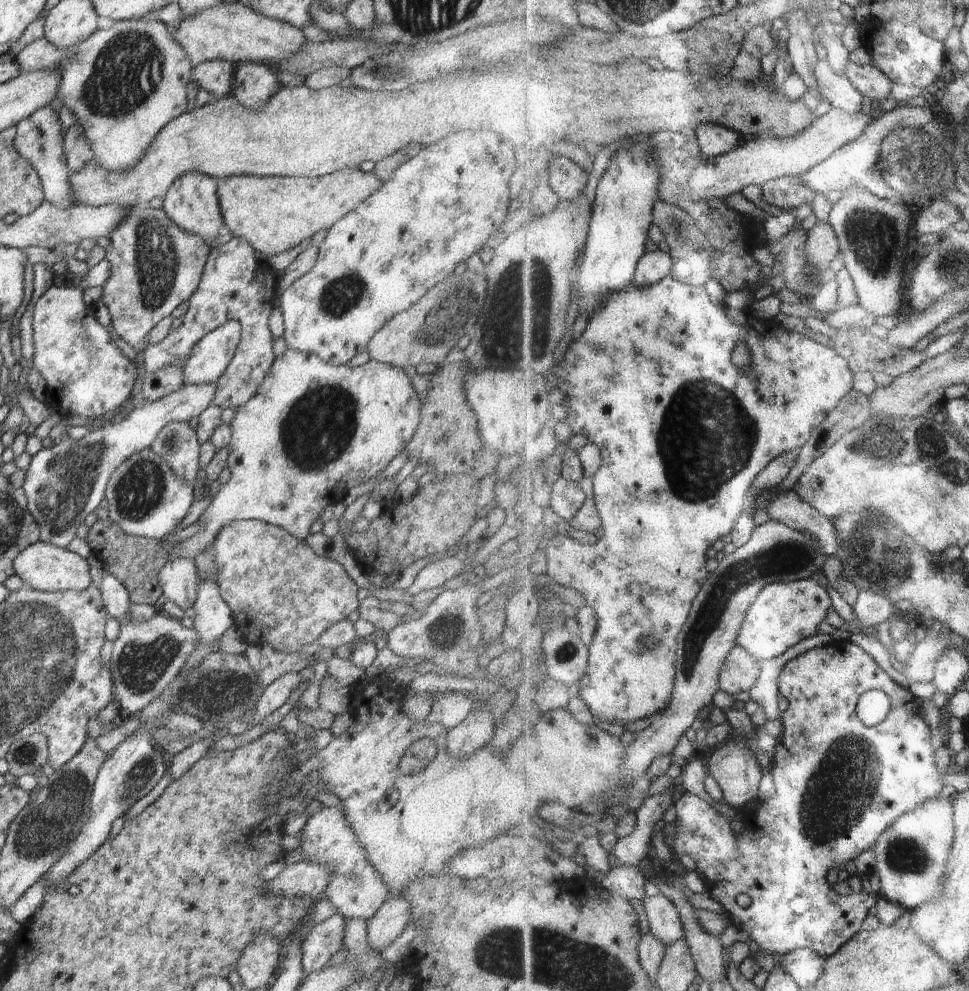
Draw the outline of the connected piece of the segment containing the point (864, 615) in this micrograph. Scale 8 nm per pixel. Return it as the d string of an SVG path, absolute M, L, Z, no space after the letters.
M867 587L860 590L859 599L854 608L865 626L875 628L880 626L882 622L890 620L898 611L896 603L890 596L876 590L870 590Z

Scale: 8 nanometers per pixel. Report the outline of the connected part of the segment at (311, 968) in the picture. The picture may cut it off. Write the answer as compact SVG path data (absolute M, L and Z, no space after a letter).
M334 914L320 924L308 926L302 941L302 965L305 975L328 967L328 962L344 946L345 917Z

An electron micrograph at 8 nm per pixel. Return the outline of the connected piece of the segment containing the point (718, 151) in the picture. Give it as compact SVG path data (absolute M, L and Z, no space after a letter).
M706 124L704 129L698 130L697 138L701 151L710 157L729 154L745 141L740 132L722 124Z

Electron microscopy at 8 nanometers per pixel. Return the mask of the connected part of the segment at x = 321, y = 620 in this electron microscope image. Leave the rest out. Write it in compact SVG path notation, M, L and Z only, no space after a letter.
M242 520L226 524L218 534L216 540L212 544L212 556L214 564L216 564L217 584L219 585L220 597L228 604L232 612L233 624L236 629L240 631L243 642L250 646L266 646L270 650L282 652L282 654L298 654L302 653L303 646L312 644L320 638L320 634L332 628L332 624L342 622L344 619L352 619L357 613L358 609L358 596L357 590L359 589L354 580L348 576L344 568L330 558L320 557L306 544L305 540L298 541L292 534L289 534L284 528L275 526L260 520Z

